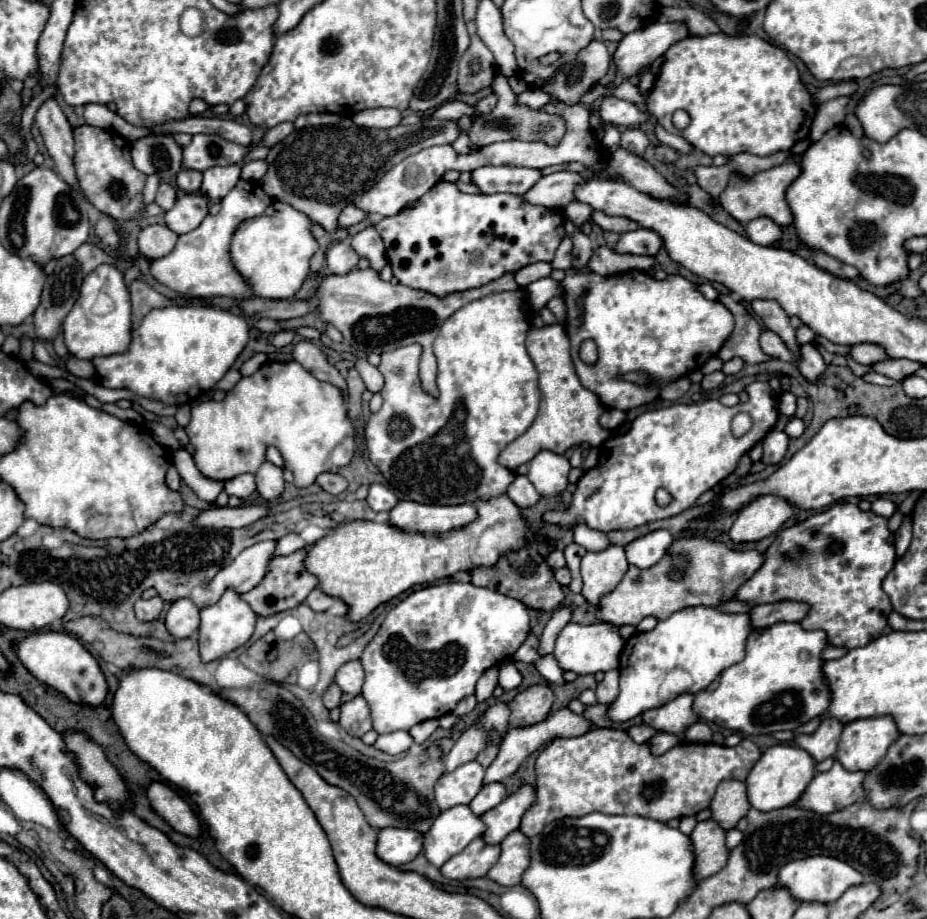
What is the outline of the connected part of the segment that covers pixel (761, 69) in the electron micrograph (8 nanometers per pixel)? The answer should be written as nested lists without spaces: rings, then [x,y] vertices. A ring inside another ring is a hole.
[[[723,32],[709,36],[687,36],[665,52],[665,60],[657,80],[647,96],[649,114],[673,134],[683,136],[695,150],[707,156],[733,156],[749,152],[755,156],[771,156],[775,152],[789,152],[797,140],[809,138],[809,128],[815,118],[815,102],[799,78],[795,62],[779,46],[769,44],[757,36],[727,36]],[[675,110],[685,110],[691,124],[683,130],[675,128],[671,116]]]

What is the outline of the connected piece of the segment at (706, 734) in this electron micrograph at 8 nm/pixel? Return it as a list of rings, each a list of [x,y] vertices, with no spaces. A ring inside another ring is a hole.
[[[695,722],[685,728],[685,742],[713,742],[713,730],[707,722]]]

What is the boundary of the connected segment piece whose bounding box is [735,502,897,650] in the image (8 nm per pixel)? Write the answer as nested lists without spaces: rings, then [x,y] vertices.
[[[839,502],[831,508],[809,516],[807,520],[785,528],[777,534],[775,542],[765,552],[765,564],[747,580],[735,594],[735,600],[751,602],[751,604],[767,604],[779,600],[801,600],[811,604],[807,618],[801,620],[805,630],[825,630],[829,636],[829,644],[845,646],[849,650],[867,646],[877,640],[887,626],[887,616],[891,612],[891,602],[881,588],[883,578],[895,564],[895,546],[889,540],[891,532],[887,528],[887,518],[877,516],[875,512],[859,510],[857,504]]]

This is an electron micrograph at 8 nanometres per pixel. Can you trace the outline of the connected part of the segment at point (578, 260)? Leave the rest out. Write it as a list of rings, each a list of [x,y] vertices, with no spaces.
[[[567,220],[567,224],[565,224],[565,228],[567,228],[567,232],[573,236],[573,244],[575,244],[575,246],[573,246],[573,268],[575,268],[575,270],[585,270],[585,266],[587,266],[591,254],[593,254],[593,242],[589,240],[587,234],[577,232],[575,226],[573,226],[569,220]]]

